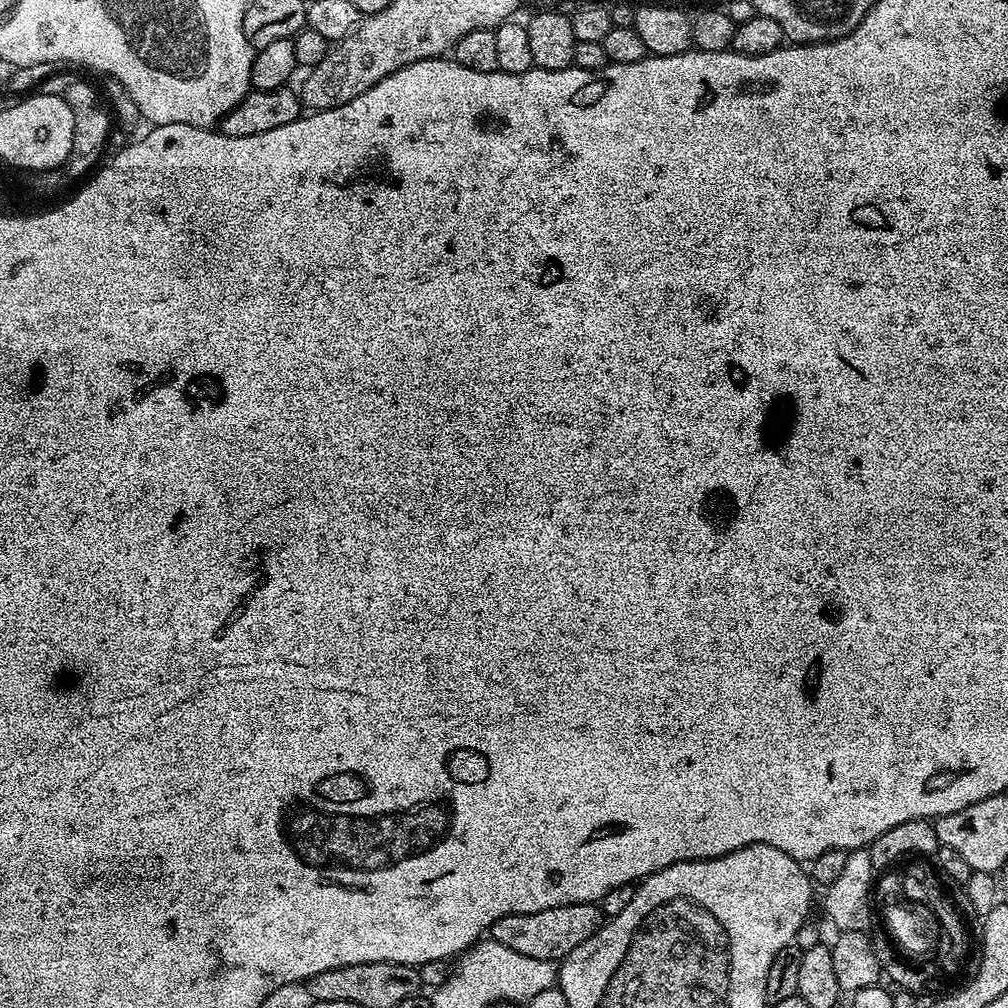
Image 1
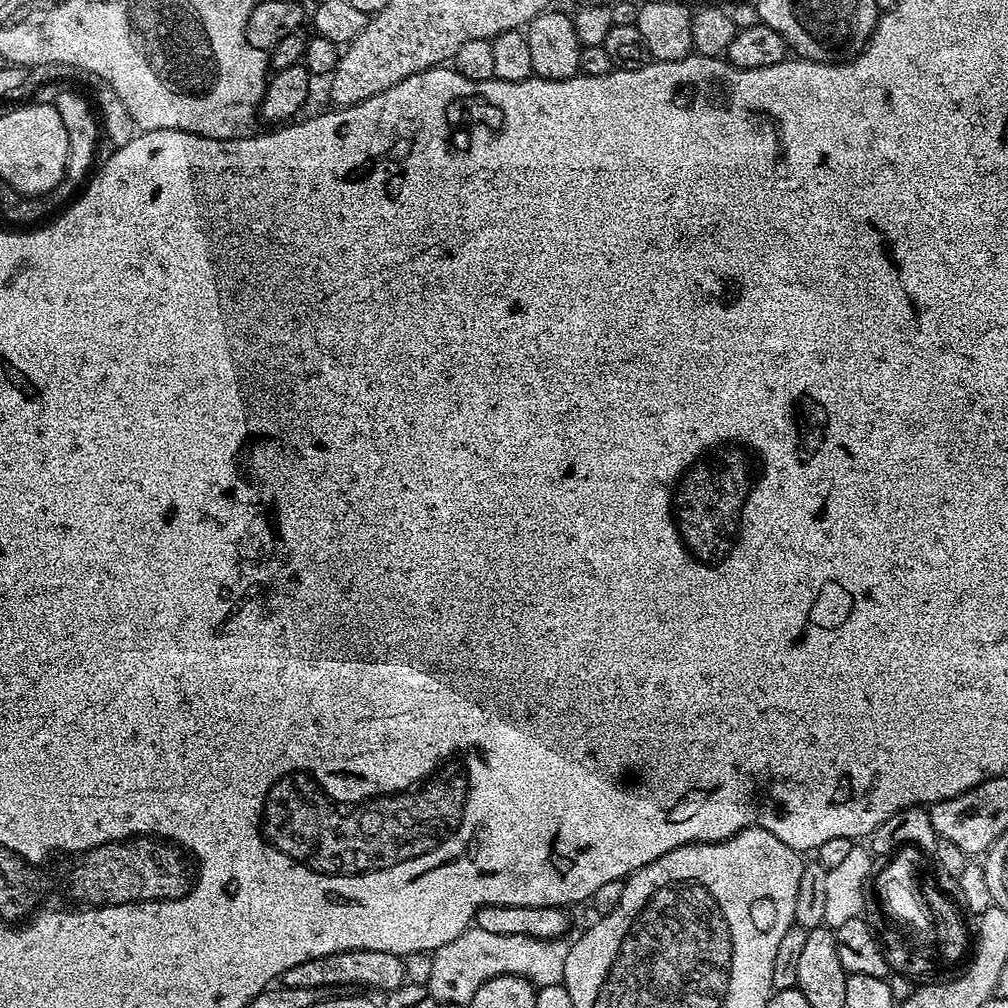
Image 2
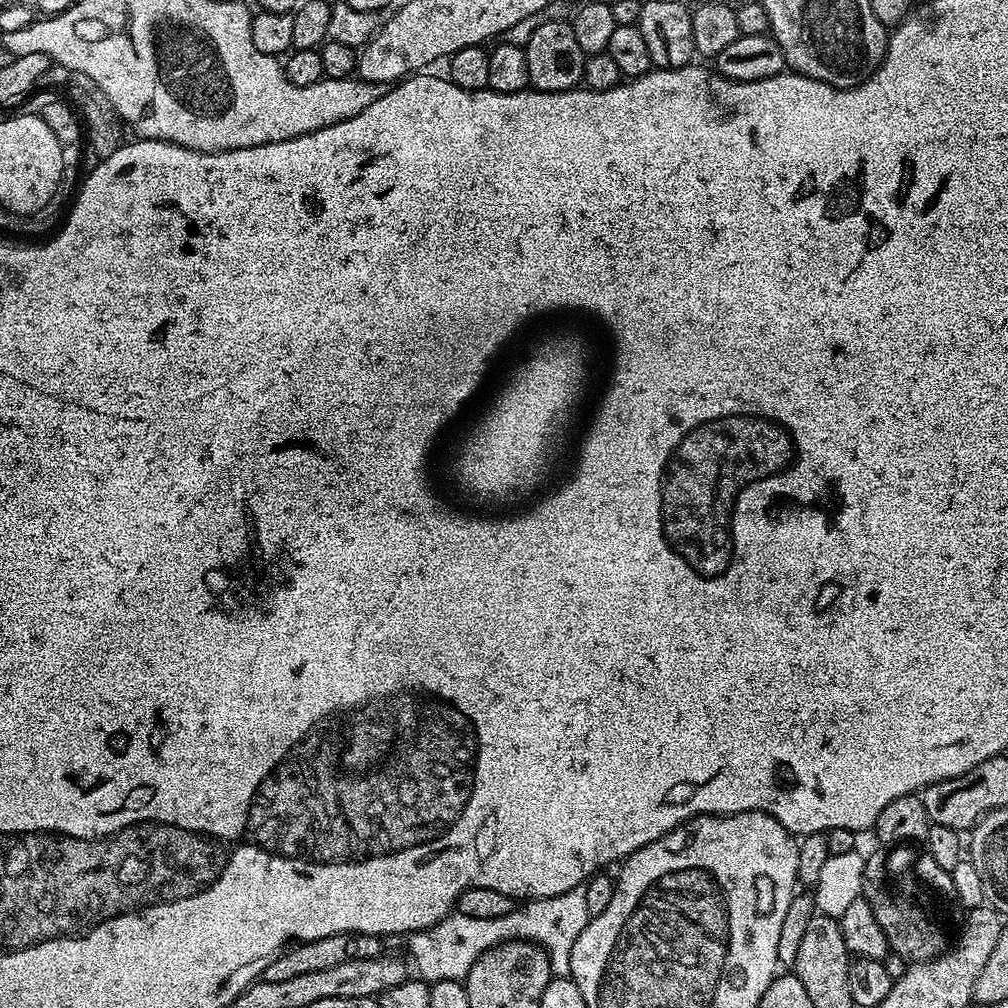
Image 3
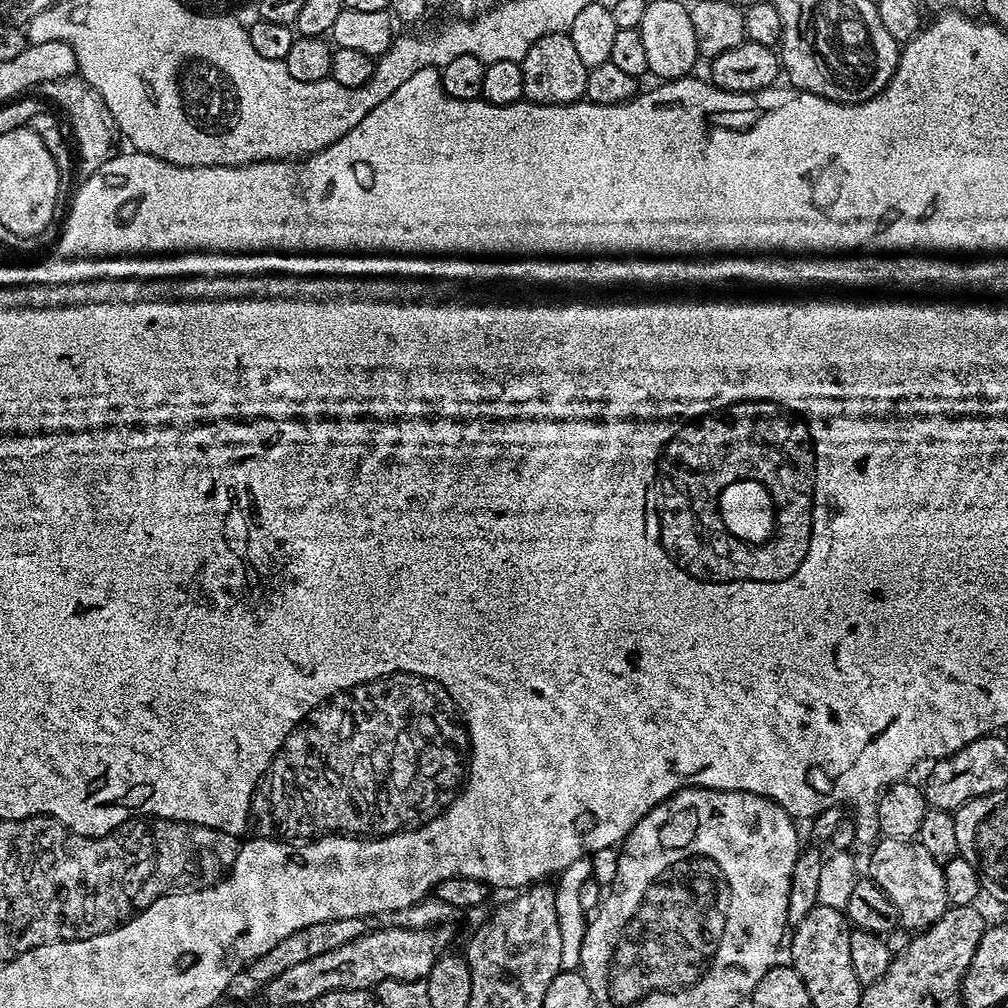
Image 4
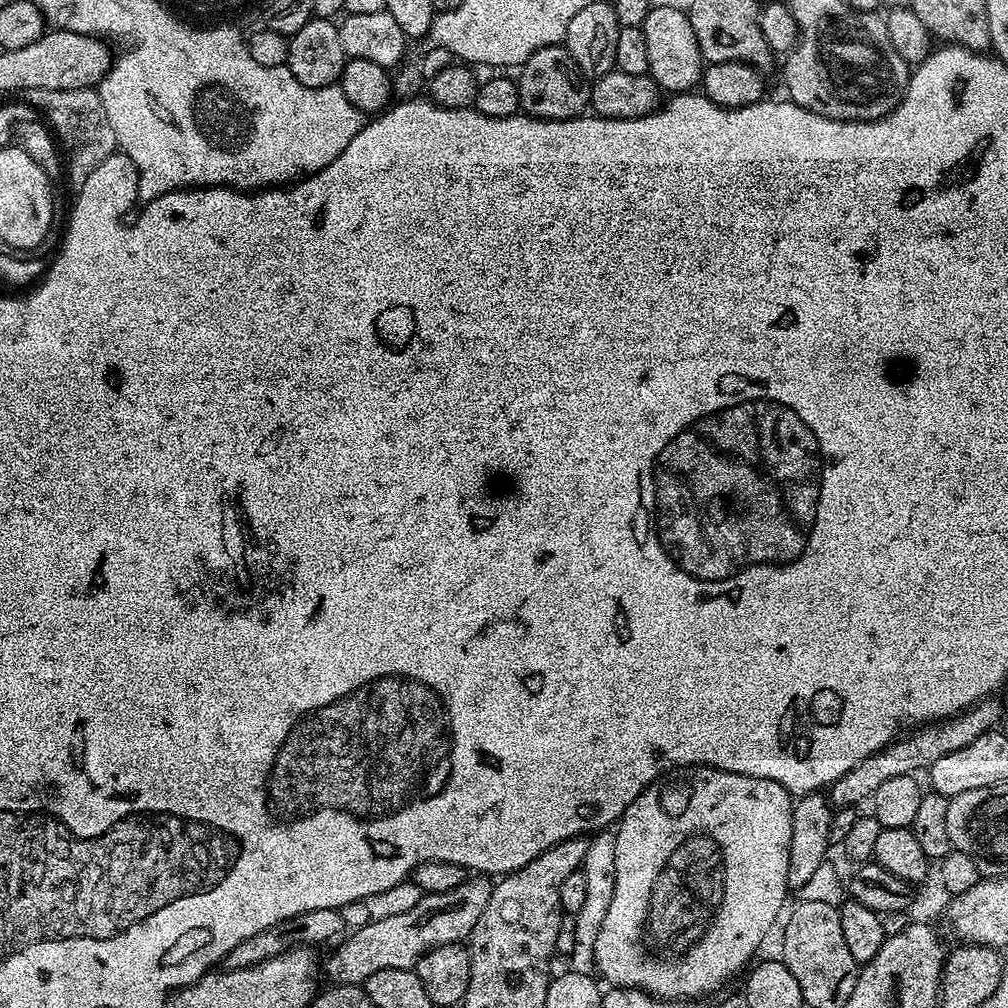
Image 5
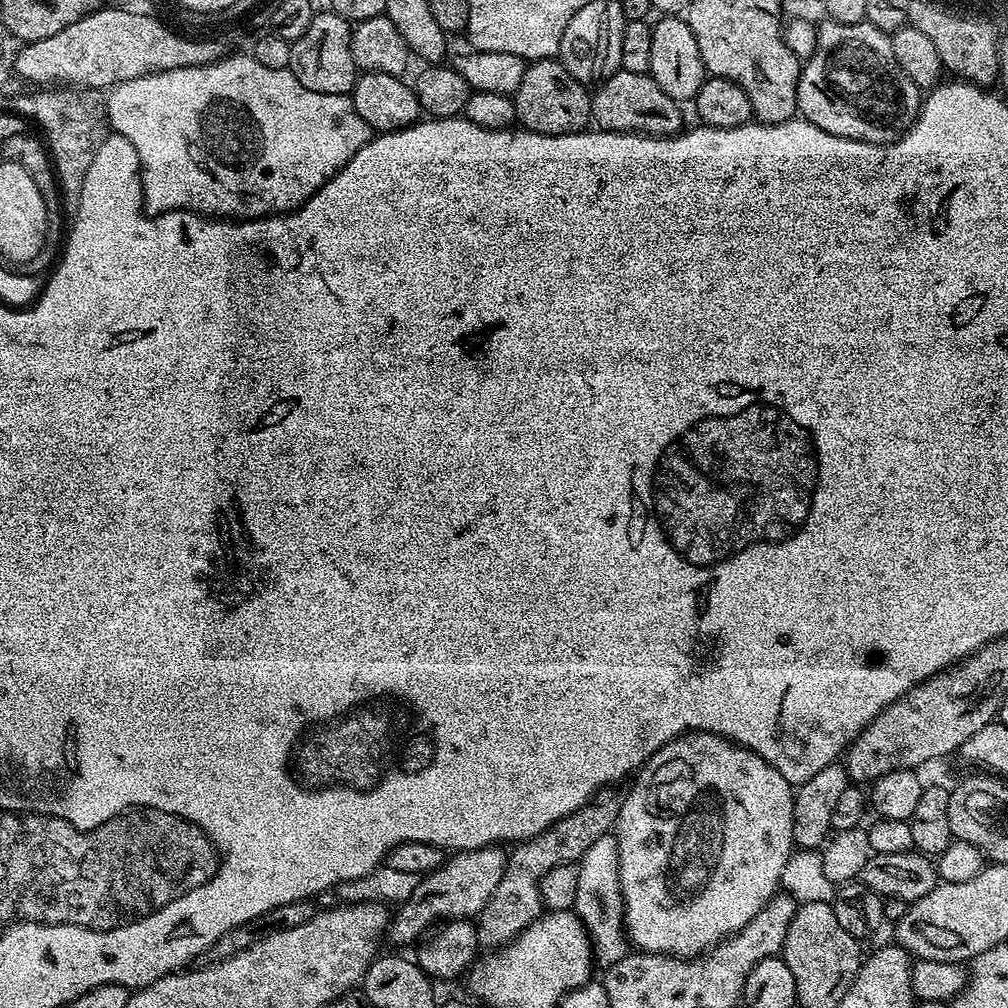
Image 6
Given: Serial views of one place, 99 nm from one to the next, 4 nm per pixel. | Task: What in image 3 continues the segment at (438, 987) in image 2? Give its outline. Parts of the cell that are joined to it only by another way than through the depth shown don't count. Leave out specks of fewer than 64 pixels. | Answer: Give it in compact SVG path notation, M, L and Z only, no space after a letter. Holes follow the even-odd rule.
M580 885L566 894L555 895L554 898L521 903L502 918L469 918L467 914L453 911L444 923L423 932L413 932L407 937L415 975L429 985L443 980L463 982L478 958L482 958L482 954L486 954L491 948L496 948L499 944L527 942L544 949L553 977L568 976L574 942L578 942L578 934L586 930L590 919L586 905L586 888Z

